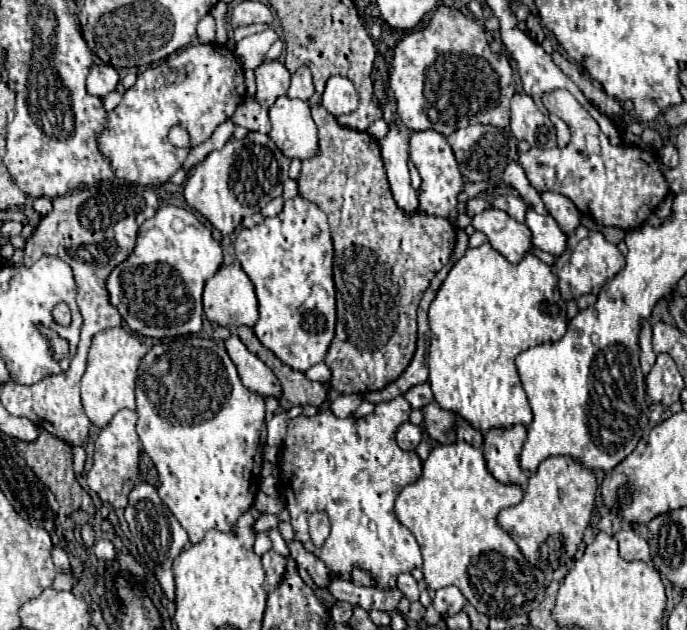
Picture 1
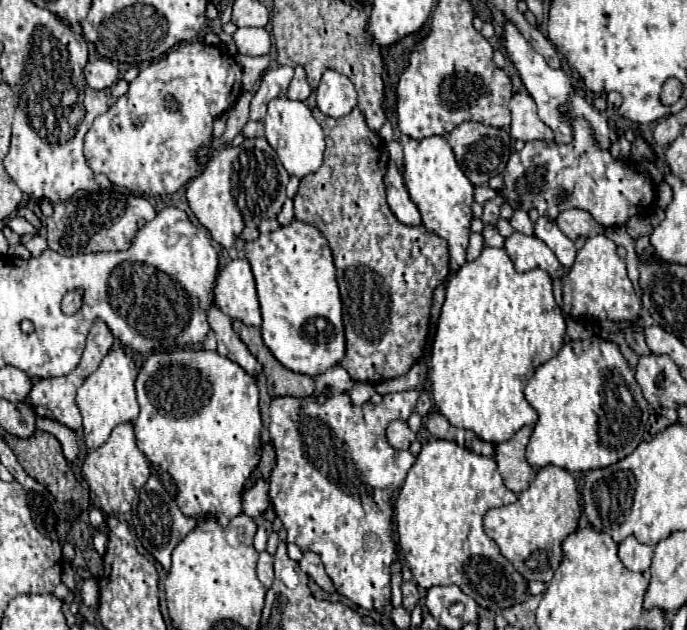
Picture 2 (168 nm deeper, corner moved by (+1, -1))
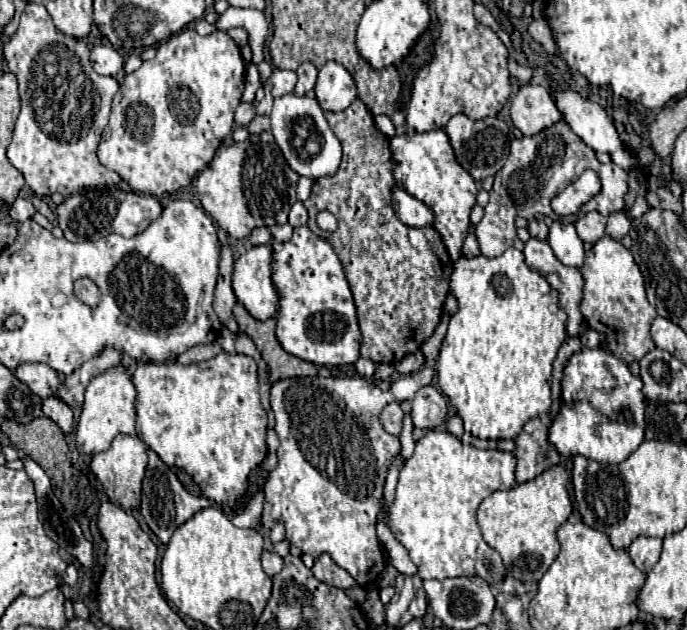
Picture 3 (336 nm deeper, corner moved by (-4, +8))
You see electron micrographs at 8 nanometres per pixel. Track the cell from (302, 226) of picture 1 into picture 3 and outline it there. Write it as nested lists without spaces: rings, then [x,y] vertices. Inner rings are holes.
[[[307,225],[303,227],[297,227],[293,231],[293,237],[291,241],[287,243],[277,243],[277,241],[271,241],[273,245],[273,283],[279,291],[279,311],[277,311],[277,339],[279,343],[283,345],[283,349],[299,359],[305,359],[305,361],[311,361],[315,365],[325,365],[325,367],[337,367],[337,365],[351,365],[359,359],[359,347],[361,347],[361,331],[359,331],[359,323],[357,323],[357,311],[355,311],[355,305],[353,305],[353,295],[351,295],[351,289],[347,285],[347,279],[345,279],[345,273],[343,273],[343,267],[341,267],[341,261],[339,257],[335,255],[335,251],[331,249],[331,245],[321,239],[319,235],[315,235]]]

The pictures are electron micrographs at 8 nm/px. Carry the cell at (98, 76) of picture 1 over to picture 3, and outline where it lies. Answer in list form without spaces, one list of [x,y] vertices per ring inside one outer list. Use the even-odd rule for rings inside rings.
[[[95,45],[91,51],[91,63],[99,75],[117,75],[123,67],[123,57],[111,45]]]

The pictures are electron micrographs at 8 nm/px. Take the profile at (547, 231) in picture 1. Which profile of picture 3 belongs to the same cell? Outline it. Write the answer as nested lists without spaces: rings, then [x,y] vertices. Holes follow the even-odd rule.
[[[553,221],[551,229],[549,229],[549,245],[555,253],[555,257],[569,267],[581,267],[583,259],[585,259],[585,249],[583,249],[583,241],[579,239],[575,227],[563,225],[559,221]]]

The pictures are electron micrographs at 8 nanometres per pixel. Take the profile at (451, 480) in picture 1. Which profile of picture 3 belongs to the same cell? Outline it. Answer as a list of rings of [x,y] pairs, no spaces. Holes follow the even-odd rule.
[[[429,431],[425,437],[421,437],[415,443],[413,455],[405,461],[397,489],[395,489],[395,499],[389,507],[389,517],[387,525],[393,531],[395,539],[407,549],[411,561],[417,565],[417,575],[421,579],[437,579],[443,581],[447,577],[461,577],[465,575],[463,571],[463,561],[473,561],[473,575],[485,579],[489,585],[499,585],[505,577],[505,565],[495,549],[491,549],[477,527],[477,507],[479,503],[489,497],[497,489],[511,489],[517,485],[515,481],[515,465],[517,459],[513,453],[503,453],[503,451],[483,451],[473,445],[463,445],[455,435],[449,431]]]

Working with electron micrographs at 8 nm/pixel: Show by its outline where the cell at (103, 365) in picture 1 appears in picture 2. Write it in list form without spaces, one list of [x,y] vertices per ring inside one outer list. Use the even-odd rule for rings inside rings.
[[[114,346],[100,362],[98,370],[90,374],[84,380],[84,384],[78,388],[76,404],[80,408],[82,422],[84,422],[84,442],[90,450],[102,446],[118,424],[134,422],[138,418],[138,402],[134,392],[136,374],[138,370],[132,360],[132,352],[126,350],[124,346]]]

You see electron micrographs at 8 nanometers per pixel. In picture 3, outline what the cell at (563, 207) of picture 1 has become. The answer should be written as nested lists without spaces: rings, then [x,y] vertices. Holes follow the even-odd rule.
[[[591,211],[591,213],[585,213],[575,223],[575,229],[577,229],[579,237],[585,243],[593,243],[593,241],[599,241],[605,235],[605,223],[607,223],[607,217],[605,215],[601,215],[597,211]]]

